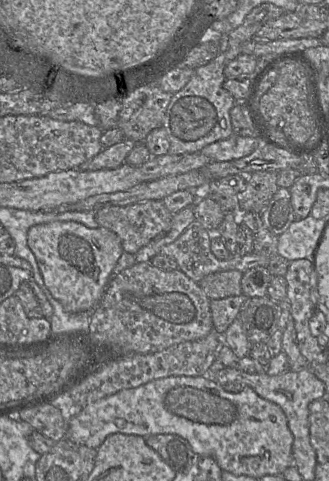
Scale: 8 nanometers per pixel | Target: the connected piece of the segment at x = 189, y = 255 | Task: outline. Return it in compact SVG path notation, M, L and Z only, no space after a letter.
M194 222L174 242L165 245L159 254L173 258L178 264L178 269L196 283L199 283L205 276L219 271L237 270L245 273L249 269L257 266L268 268L272 256L250 253L244 256L235 255L228 260L218 260L212 253L210 244L210 231L207 231L201 225Z

